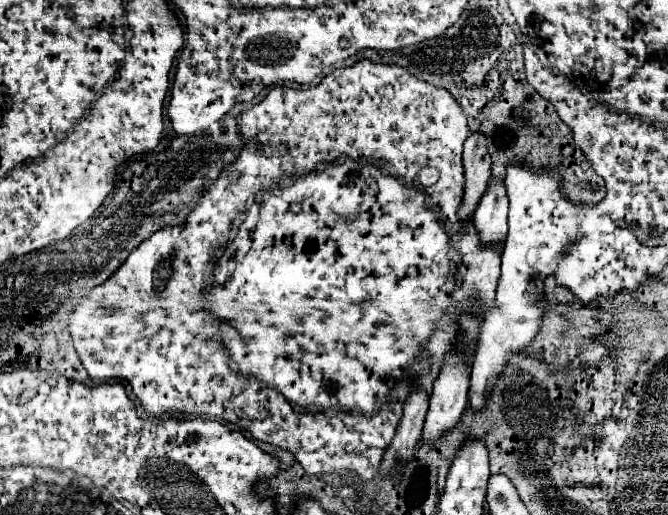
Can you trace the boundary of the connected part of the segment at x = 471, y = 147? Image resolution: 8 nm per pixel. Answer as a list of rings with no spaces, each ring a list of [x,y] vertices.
[[[470,134],[464,144],[464,196],[458,210],[460,222],[470,222],[490,180],[490,156],[484,134]]]

